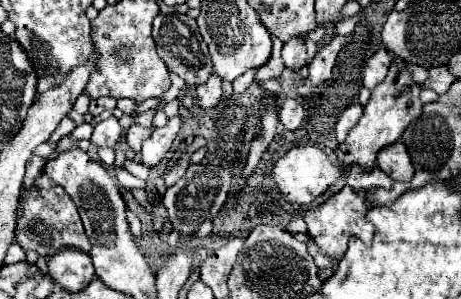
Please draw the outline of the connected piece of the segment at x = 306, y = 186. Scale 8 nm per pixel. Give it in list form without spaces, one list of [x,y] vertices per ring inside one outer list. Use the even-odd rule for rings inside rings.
[[[296,146],[296,148],[288,150],[282,158],[276,160],[272,174],[274,174],[274,180],[276,180],[276,192],[282,194],[282,198],[288,204],[298,204],[300,208],[308,208],[332,184],[336,184],[336,180],[342,176],[342,170],[336,166],[336,160],[328,158],[320,148]]]

